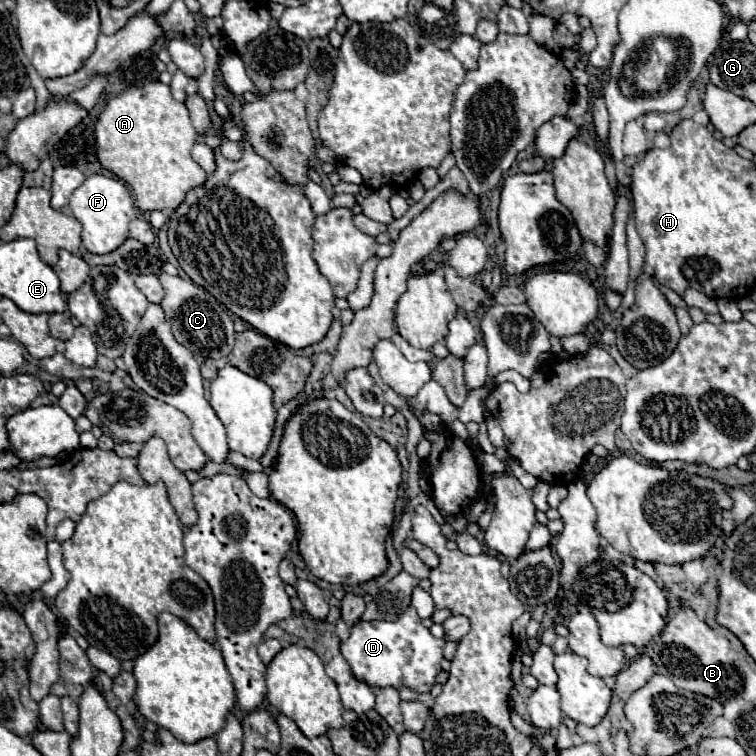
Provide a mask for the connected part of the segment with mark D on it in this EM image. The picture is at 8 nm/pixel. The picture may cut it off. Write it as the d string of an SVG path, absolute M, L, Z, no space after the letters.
M410 605L398 621L358 621L350 637L342 643L342 655L350 663L354 677L374 687L410 687L414 691L430 691L442 663L444 639L432 637L422 625L416 609Z

